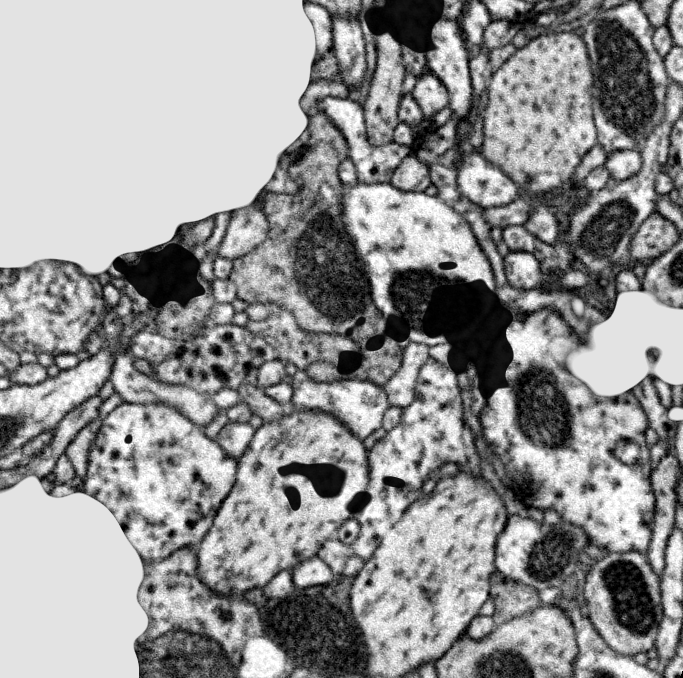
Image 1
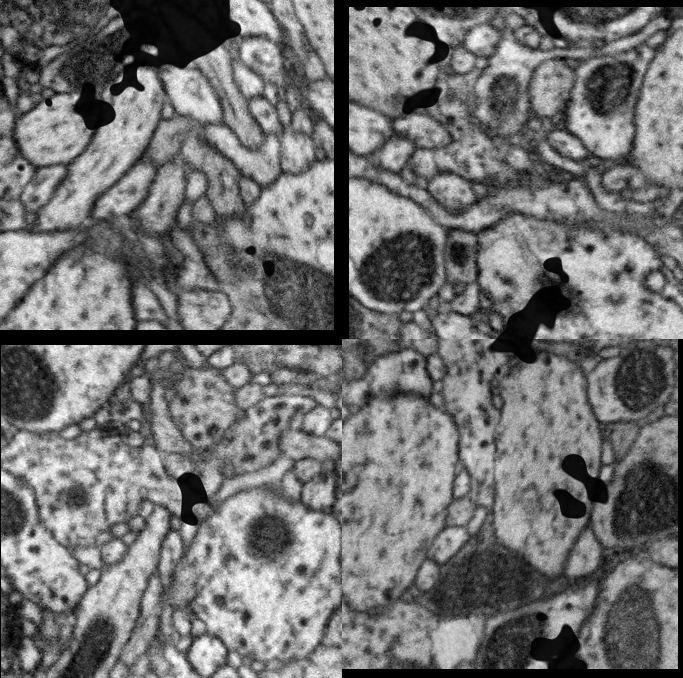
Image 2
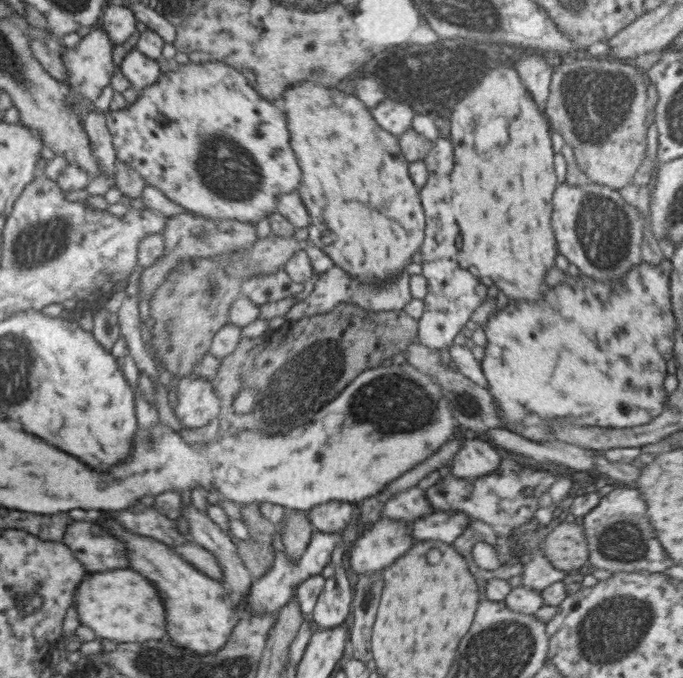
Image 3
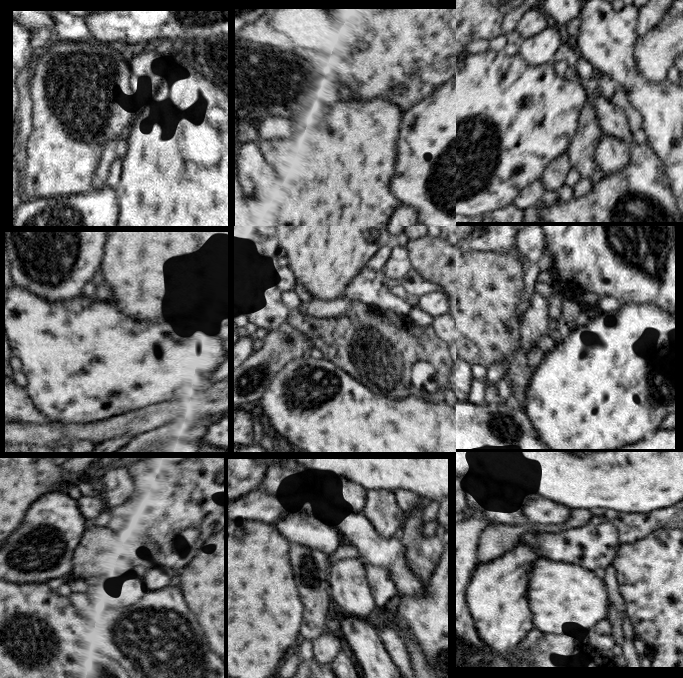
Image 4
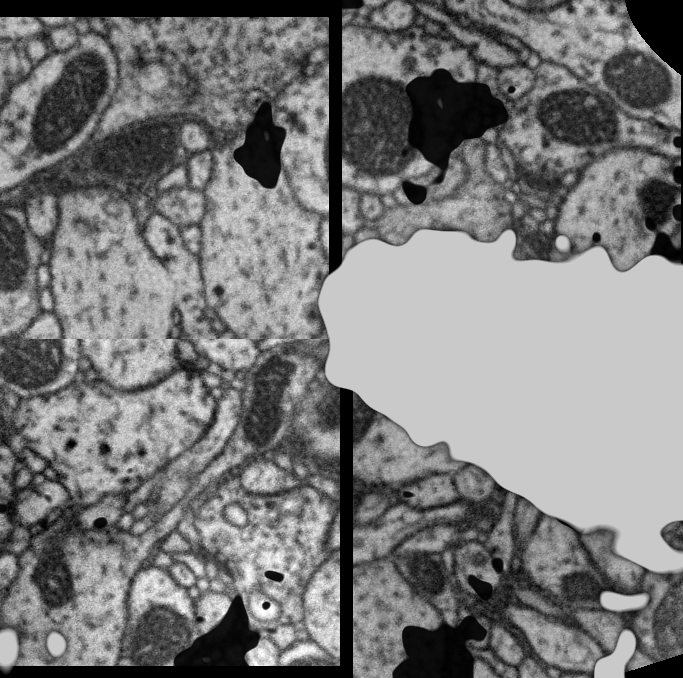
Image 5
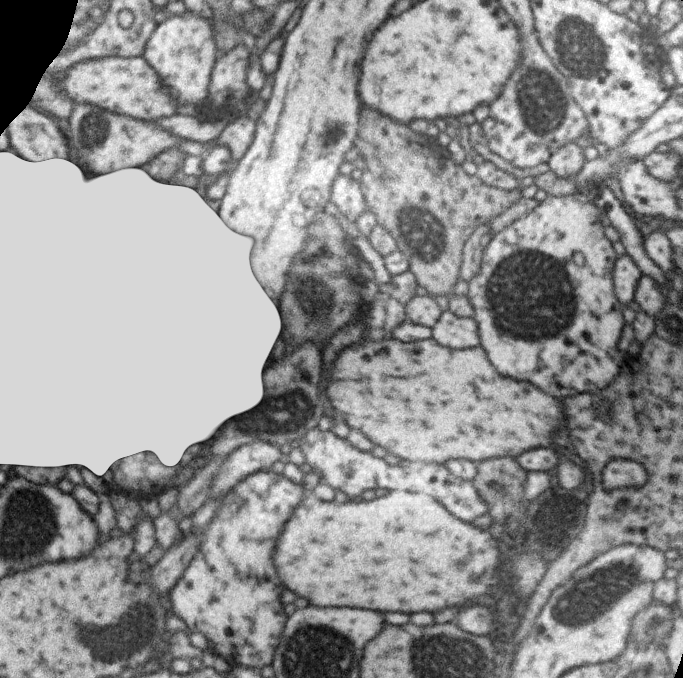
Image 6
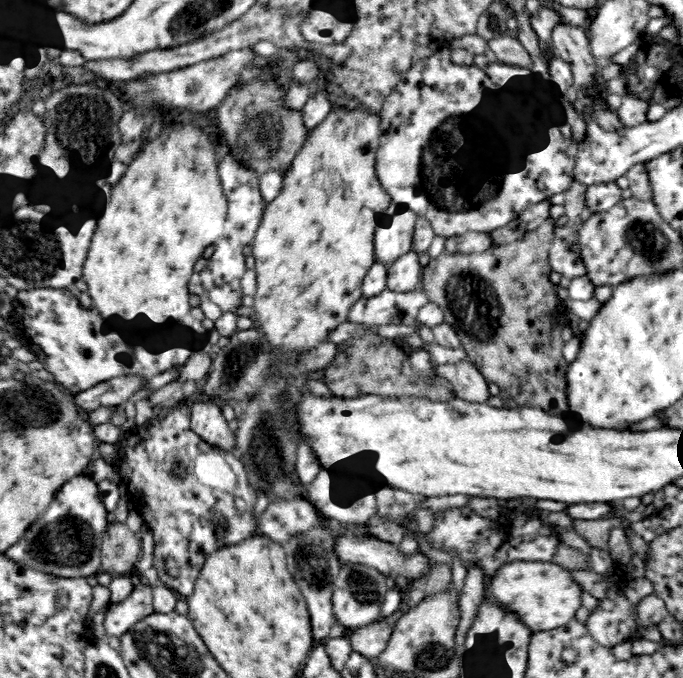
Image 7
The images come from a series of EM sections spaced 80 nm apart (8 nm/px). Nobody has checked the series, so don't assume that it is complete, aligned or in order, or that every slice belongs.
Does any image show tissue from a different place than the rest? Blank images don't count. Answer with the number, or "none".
none

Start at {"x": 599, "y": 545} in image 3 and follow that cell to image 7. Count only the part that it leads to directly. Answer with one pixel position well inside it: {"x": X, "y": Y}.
{"x": 70, "y": 540}

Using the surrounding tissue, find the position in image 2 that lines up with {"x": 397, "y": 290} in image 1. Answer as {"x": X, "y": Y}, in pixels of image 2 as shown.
{"x": 374, "y": 282}

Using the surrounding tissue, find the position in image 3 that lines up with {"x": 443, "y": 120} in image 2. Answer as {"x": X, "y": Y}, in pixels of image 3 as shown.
{"x": 475, "y": 534}

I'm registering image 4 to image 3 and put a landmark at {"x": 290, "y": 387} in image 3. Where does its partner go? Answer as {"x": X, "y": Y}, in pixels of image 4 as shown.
{"x": 385, "y": 365}

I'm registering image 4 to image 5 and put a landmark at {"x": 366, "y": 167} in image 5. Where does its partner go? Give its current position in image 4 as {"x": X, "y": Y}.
{"x": 434, "y": 204}

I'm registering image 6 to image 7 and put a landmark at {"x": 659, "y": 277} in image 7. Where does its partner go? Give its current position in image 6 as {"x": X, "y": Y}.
{"x": 517, "y": 74}

